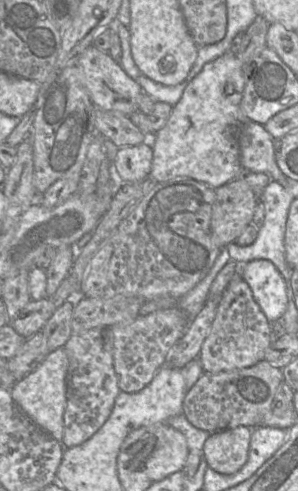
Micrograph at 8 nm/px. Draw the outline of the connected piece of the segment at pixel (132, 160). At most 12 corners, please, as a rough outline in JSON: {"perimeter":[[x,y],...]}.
{"perimeter":[[151,141],[119,147],[113,162],[124,183],[150,176]]}

